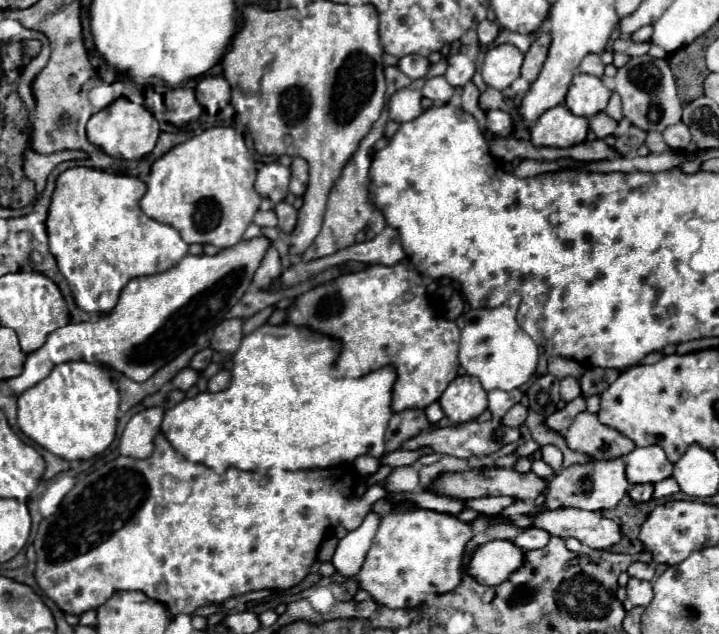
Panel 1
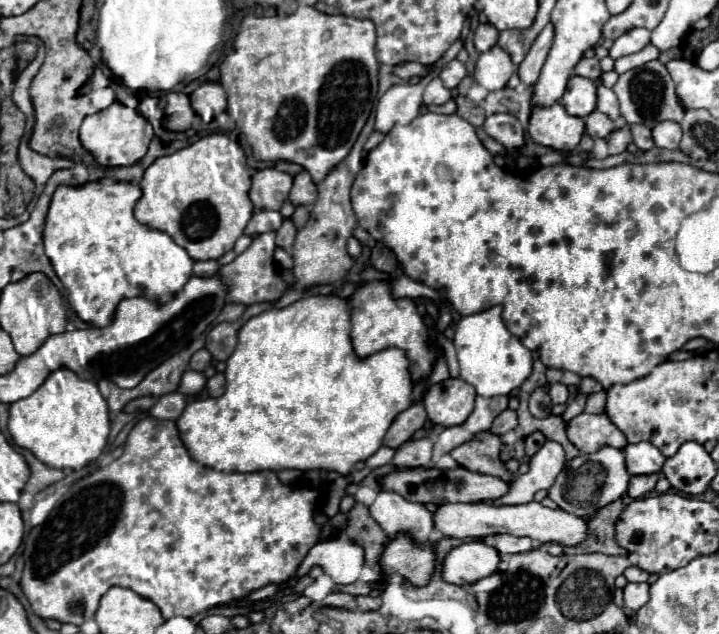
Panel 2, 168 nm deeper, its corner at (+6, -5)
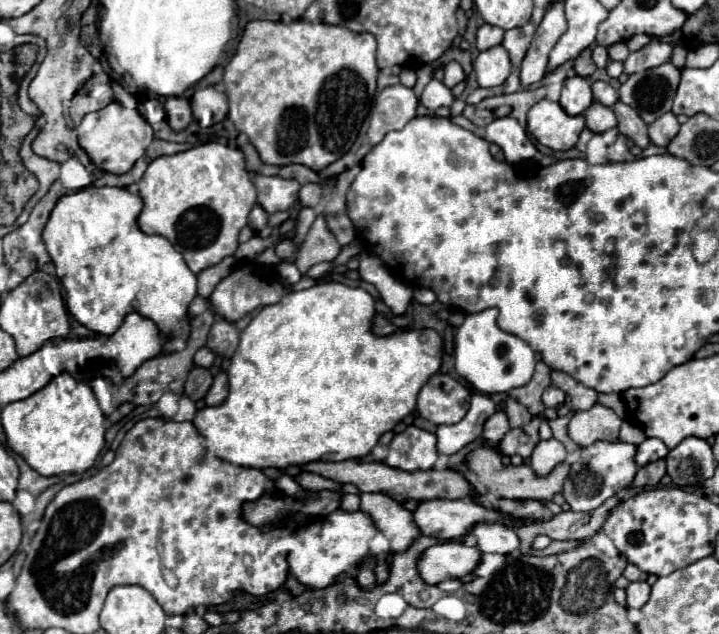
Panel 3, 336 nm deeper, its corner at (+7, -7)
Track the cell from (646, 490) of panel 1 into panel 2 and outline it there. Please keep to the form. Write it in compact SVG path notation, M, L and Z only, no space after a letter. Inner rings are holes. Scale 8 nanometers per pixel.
M650 474L650 476L634 476L630 480L630 488L628 488L628 496L630 498L642 498L646 494L650 494L656 486L656 480L660 478L660 474Z

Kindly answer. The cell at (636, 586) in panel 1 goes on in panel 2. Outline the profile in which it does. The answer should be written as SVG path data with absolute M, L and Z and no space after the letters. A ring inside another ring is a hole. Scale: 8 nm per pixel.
M628 584L624 588L624 606L630 610L638 610L648 602L648 584Z

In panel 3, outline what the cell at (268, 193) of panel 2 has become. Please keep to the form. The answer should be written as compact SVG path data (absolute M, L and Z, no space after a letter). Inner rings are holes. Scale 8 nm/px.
M257 176L257 204L267 212L287 210L297 200L297 190L301 184L297 180L285 180L281 176Z

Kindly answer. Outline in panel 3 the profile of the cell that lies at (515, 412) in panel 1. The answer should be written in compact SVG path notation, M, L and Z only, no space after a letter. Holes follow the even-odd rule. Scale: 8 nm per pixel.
M497 410L497 414L493 414L489 418L489 422L485 422L485 430L483 430L483 438L491 444L499 444L501 438L511 430L509 426L509 418L503 410Z

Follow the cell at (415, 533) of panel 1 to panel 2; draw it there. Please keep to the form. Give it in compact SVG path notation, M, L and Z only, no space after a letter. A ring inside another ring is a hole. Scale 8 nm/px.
M404 534L390 540L382 554L384 576L402 574L414 586L424 586L434 572L434 544L416 544Z

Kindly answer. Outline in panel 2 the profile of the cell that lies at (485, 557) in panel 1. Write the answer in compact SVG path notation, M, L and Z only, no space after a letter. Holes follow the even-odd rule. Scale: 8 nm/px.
M482 540L464 542L452 548L442 560L442 580L450 584L470 584L498 570L498 552Z

